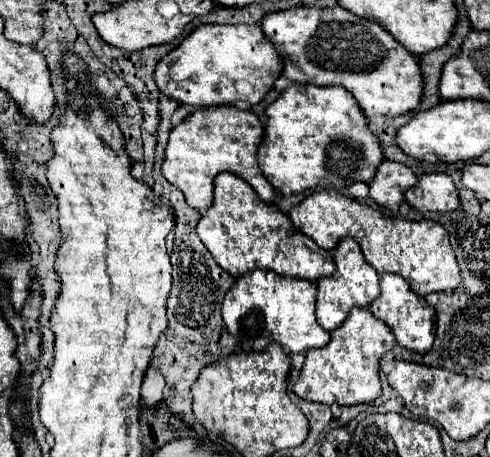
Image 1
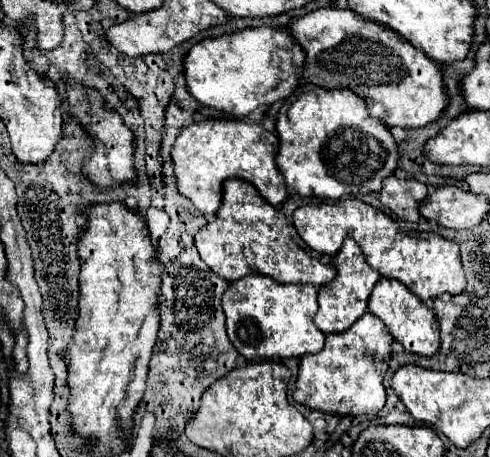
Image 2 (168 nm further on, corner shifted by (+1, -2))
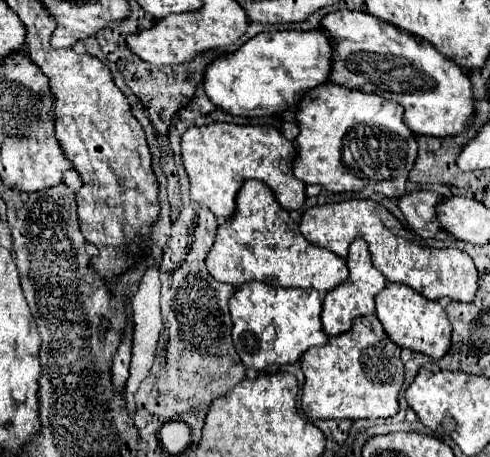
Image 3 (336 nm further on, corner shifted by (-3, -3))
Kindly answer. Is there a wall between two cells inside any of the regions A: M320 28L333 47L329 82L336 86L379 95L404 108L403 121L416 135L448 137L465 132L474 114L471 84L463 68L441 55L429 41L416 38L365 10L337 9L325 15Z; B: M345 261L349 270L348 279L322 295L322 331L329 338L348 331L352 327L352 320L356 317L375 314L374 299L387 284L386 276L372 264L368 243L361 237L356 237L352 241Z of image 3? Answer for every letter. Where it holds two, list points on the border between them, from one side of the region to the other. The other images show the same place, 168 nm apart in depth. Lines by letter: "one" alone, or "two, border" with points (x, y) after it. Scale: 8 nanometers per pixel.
A: one
B: one

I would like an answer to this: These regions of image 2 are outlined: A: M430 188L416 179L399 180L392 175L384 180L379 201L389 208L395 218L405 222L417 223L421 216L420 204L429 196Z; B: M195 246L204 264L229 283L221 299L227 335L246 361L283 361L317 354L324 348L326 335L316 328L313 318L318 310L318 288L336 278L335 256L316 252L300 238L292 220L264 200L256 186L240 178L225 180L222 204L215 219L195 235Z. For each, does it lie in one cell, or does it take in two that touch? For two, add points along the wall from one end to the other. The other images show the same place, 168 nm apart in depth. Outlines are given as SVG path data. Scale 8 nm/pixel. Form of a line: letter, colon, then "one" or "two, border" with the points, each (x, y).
A: one
B: two, border (229, 283), (248, 273), (261, 273), (282, 283), (309, 283), (317, 288)

